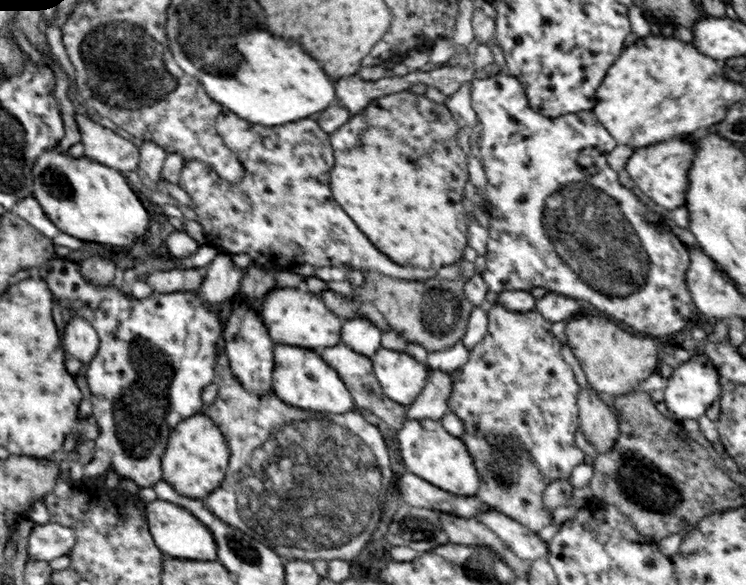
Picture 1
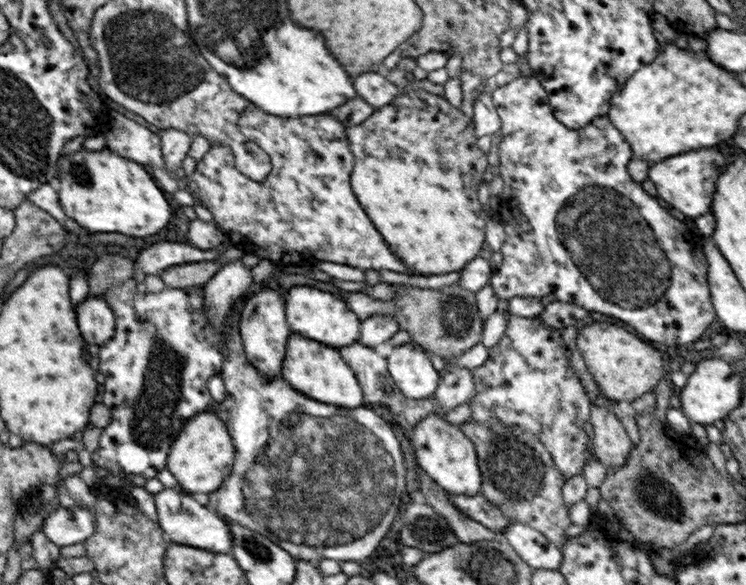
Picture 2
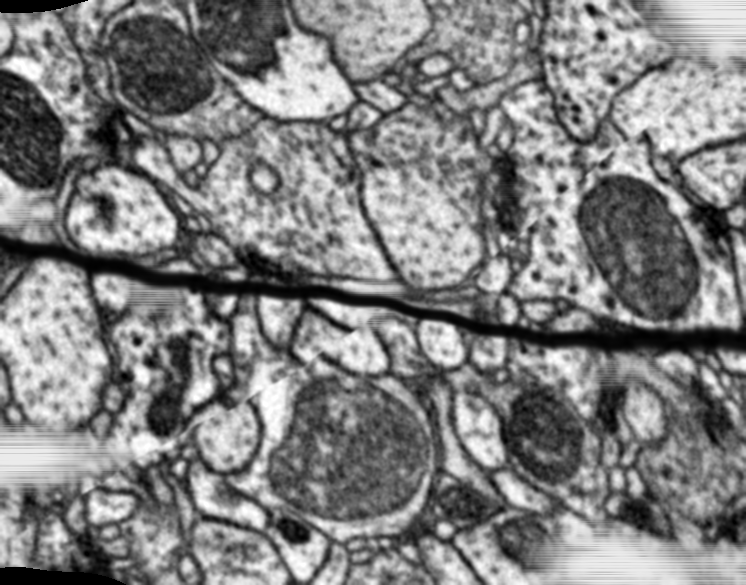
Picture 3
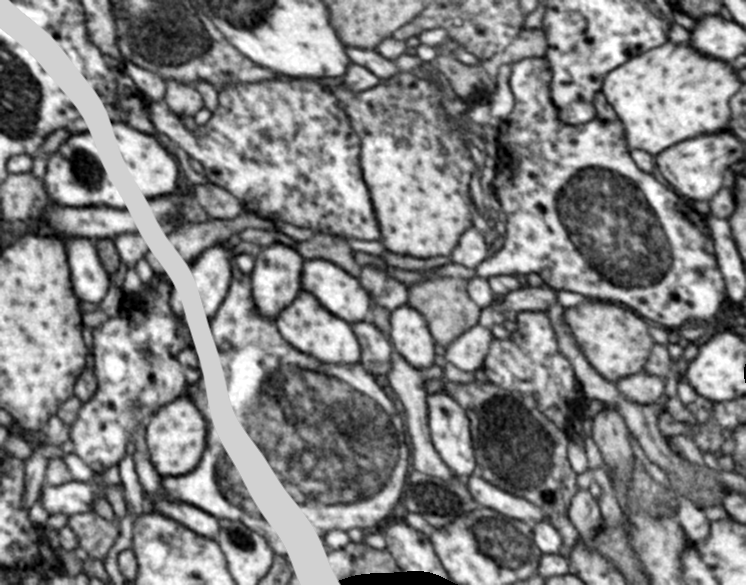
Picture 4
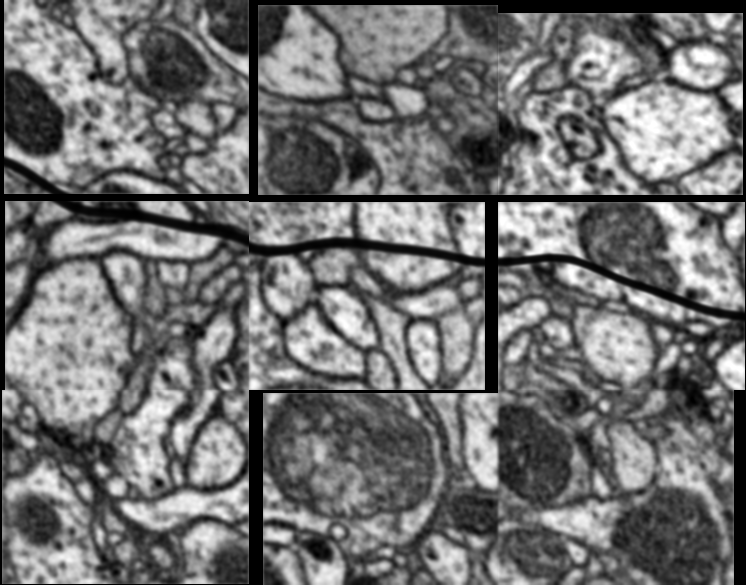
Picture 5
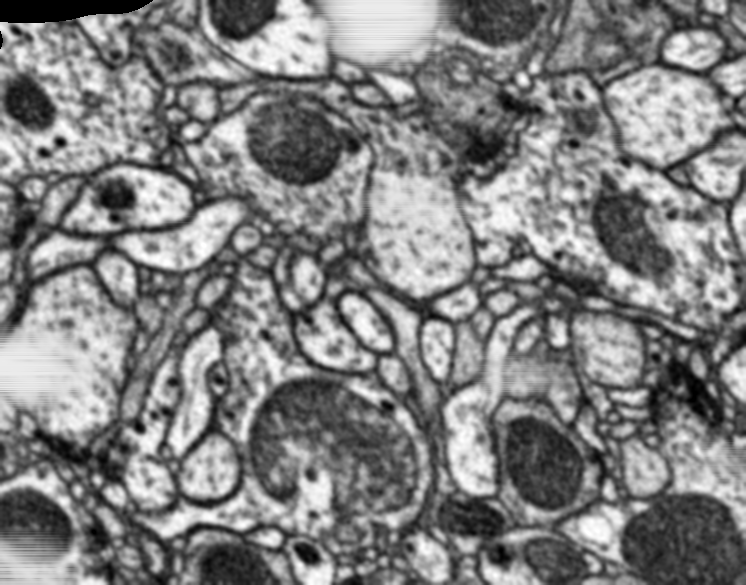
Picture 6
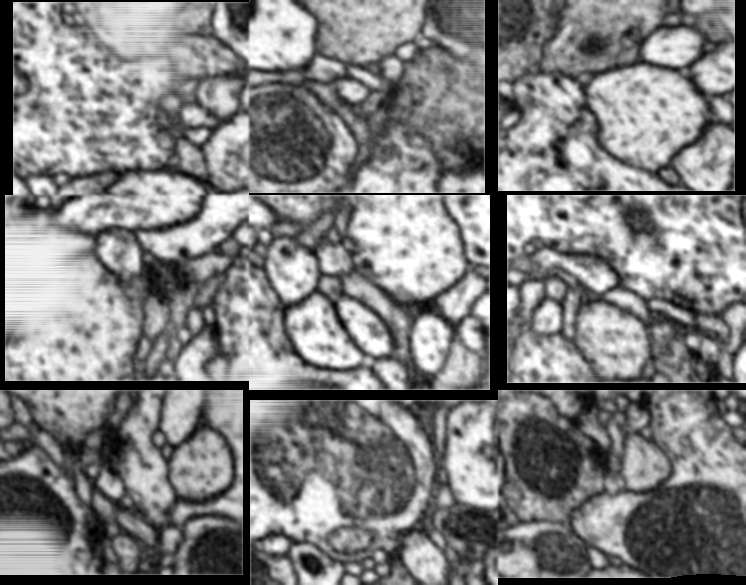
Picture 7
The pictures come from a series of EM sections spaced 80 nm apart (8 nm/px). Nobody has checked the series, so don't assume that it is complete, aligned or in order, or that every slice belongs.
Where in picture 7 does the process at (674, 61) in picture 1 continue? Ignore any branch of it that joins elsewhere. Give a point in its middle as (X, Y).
(645, 115)

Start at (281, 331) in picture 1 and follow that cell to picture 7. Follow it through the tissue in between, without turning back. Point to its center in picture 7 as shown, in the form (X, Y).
(371, 334)

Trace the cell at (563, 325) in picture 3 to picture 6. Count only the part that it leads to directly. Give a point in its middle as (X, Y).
(471, 459)

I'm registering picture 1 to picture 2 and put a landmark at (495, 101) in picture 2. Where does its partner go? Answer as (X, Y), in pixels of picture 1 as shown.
(473, 99)

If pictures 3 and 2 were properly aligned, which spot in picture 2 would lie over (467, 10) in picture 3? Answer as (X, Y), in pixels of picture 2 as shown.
(460, 9)

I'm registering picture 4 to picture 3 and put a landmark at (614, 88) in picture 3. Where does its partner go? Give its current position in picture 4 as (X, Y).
(612, 66)

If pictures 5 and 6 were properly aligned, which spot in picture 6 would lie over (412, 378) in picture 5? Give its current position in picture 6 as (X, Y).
(424, 378)

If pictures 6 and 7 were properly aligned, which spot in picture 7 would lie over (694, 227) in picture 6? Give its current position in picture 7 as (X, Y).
(704, 219)

